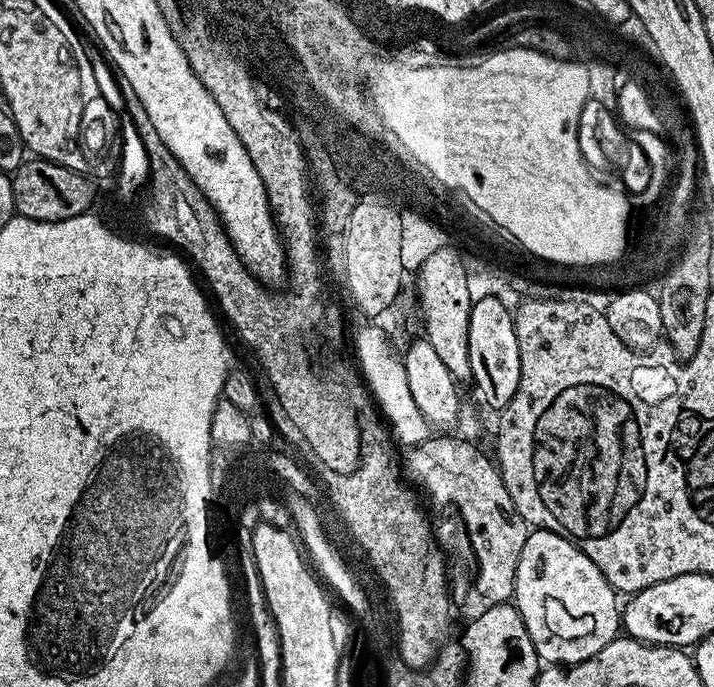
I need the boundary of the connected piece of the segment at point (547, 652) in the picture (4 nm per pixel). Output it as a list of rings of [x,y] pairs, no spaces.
[[[529,531],[526,546],[522,546],[522,558],[518,558],[514,603],[526,622],[526,630],[530,630],[534,650],[545,665],[580,664],[586,658],[598,654],[602,646],[617,639],[622,628],[622,612],[618,604],[616,608],[616,599],[617,593],[606,582],[598,566],[594,566],[594,562],[590,562],[590,558],[586,558],[579,548],[553,532]]]

